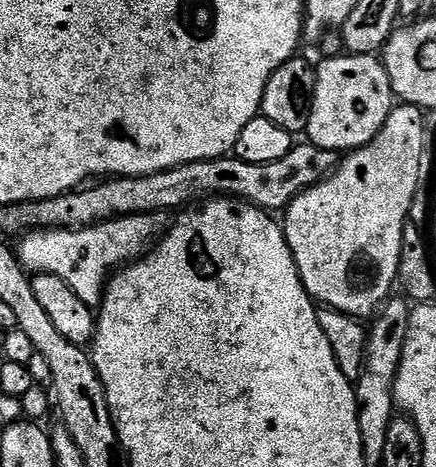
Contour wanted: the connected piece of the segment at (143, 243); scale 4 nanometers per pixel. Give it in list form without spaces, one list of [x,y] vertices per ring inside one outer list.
[[[157,215],[117,216],[114,220],[105,220],[102,224],[93,224],[87,228],[48,228],[27,232],[16,244],[18,261],[27,273],[56,274],[64,278],[72,290],[76,290],[83,302],[91,306],[101,305],[102,294],[107,283],[119,268],[141,260],[154,247],[163,231]]]

